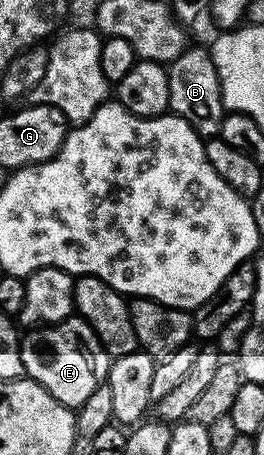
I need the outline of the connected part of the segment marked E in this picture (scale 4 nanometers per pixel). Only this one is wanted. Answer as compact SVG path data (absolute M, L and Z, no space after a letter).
M70 317L52 327L34 327L21 335L21 356L25 375L47 389L55 401L76 409L109 378L111 356L105 352L99 337L80 317Z

